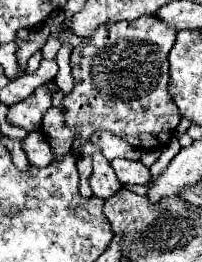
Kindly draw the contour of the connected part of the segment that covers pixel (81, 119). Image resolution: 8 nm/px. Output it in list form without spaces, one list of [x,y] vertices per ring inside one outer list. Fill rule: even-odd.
[[[141,16],[137,20],[123,20],[117,24],[103,24],[97,32],[81,46],[73,48],[71,54],[71,68],[73,68],[73,90],[65,96],[59,108],[49,108],[43,116],[41,132],[49,140],[55,158],[61,160],[65,154],[77,154],[81,146],[89,142],[89,138],[99,132],[107,130],[119,138],[123,138],[129,146],[137,150],[163,150],[181,120],[177,104],[167,92],[169,84],[169,62],[167,54],[175,44],[177,30],[169,28],[155,16]]]

